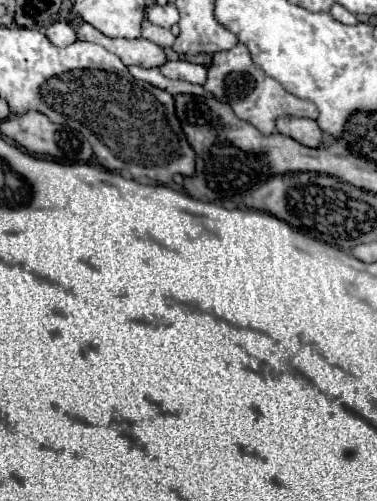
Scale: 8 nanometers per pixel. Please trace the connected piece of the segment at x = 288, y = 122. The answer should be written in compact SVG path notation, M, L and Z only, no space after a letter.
M282 116L276 120L276 130L284 136L294 138L296 142L300 142L302 146L308 146L308 148L318 148L320 140L322 140L322 130L318 128L316 120Z

